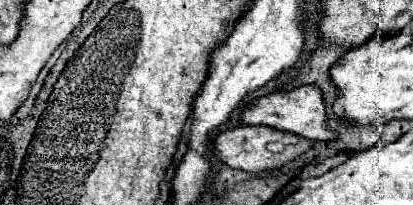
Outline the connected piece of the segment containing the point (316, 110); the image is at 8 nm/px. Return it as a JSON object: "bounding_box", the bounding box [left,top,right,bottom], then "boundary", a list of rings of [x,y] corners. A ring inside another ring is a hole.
{"bounding_box":[240,85,336,141],"boundary":[[[302,85],[292,91],[276,91],[270,95],[260,97],[256,103],[248,105],[240,113],[240,123],[244,125],[266,125],[278,131],[296,133],[300,137],[308,137],[312,141],[328,141],[334,139],[336,133],[332,133],[326,125],[326,111],[324,111],[324,99],[316,85]]]}

